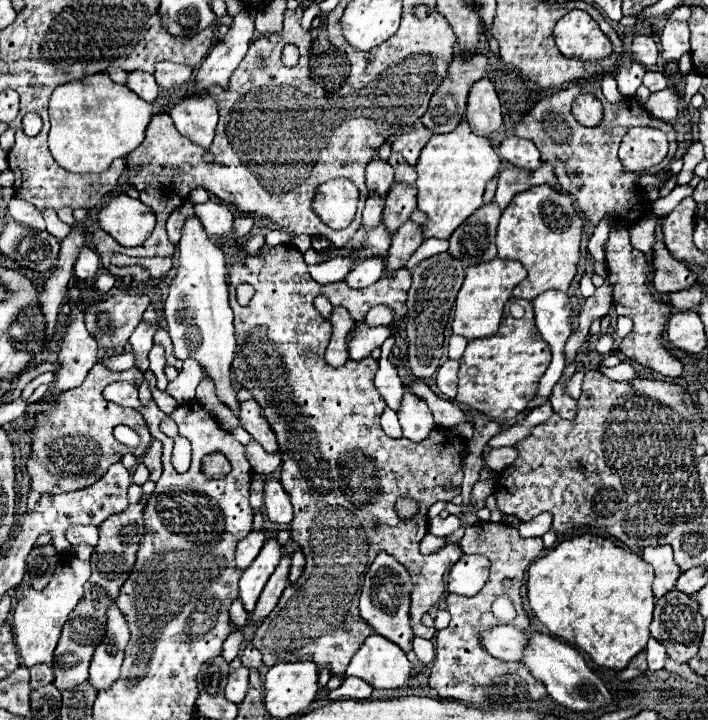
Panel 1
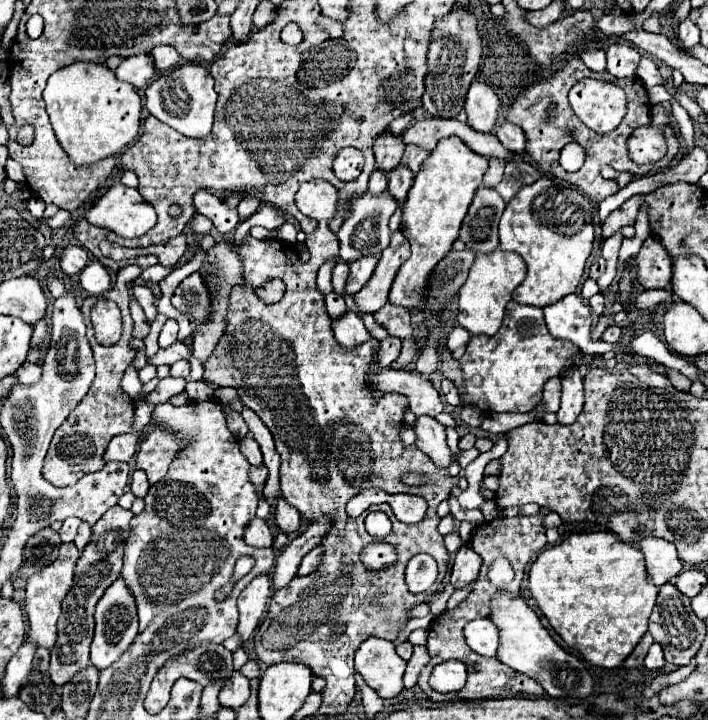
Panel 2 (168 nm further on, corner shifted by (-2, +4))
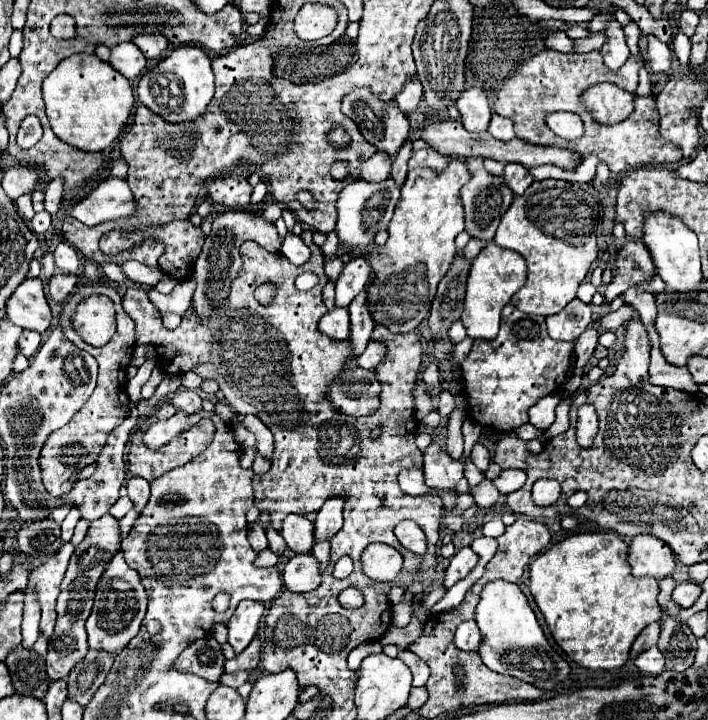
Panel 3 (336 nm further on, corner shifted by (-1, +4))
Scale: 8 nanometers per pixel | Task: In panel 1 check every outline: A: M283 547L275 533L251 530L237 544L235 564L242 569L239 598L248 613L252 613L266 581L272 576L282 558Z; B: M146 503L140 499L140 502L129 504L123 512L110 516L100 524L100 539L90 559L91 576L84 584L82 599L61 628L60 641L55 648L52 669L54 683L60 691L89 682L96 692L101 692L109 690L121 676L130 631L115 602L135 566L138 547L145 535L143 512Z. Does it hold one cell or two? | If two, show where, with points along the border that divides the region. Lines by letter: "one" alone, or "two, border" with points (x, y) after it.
A: two, border (268, 534), (255, 558), (242, 571)
B: two, border (114, 604), (106, 610), (104, 635), (92, 652), (87, 681)

